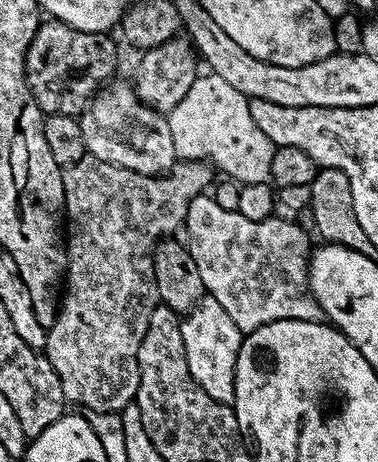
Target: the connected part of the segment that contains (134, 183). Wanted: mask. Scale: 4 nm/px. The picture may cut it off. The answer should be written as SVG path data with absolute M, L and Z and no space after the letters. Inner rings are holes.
M85 155L81 160L63 169L64 174L64 216L66 217L66 251L68 253L68 270L66 283L62 288L60 313L56 315L54 326L47 329L48 341L44 343L42 352L50 366L58 374L62 382L64 399L69 405L77 404L77 409L89 408L94 411L121 413L123 408L136 399L138 382L140 381L140 367L138 366L138 346L142 346L142 338L146 338L146 326L150 326L150 314L154 314L160 299L156 283L154 282L154 262L152 252L161 239L169 234L176 234L184 227L184 219L188 213L190 202L198 195L207 193L213 187L214 169L207 160L177 159L172 172L165 171L159 176L138 174L129 168L123 168L110 162L102 162L98 158Z

